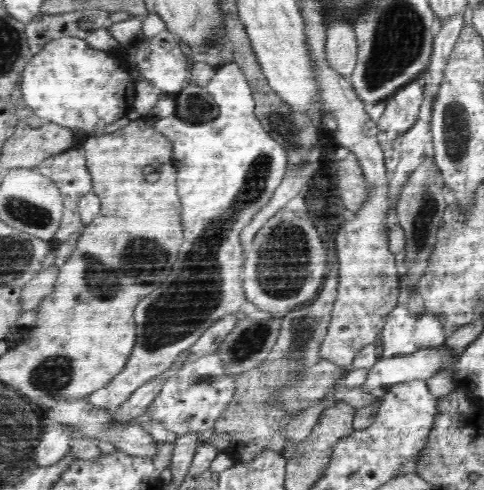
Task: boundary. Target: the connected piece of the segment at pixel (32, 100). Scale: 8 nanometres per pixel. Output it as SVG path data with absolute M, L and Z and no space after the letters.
M62 36L44 46L26 64L21 73L18 89L23 95L27 107L44 122L52 122L70 130L84 131L90 135L102 133L105 127L120 121L124 115L131 116L131 109L136 99L136 80L130 77L128 68L112 54L92 49L86 40Z

